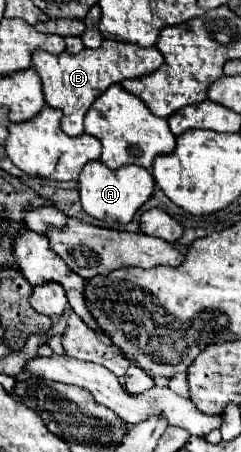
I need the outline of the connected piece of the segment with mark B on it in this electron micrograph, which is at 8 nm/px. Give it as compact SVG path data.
M104 39L98 49L84 49L76 55L70 55L66 51L60 53L60 55L52 55L48 51L34 51L32 53L32 67L38 71L38 75L42 79L42 89L44 89L46 103L64 113L62 131L68 133L68 135L82 135L84 133L84 123L82 121L84 121L86 111L90 109L94 99L100 97L110 85L120 83L124 79L134 79L134 77L148 75L148 73L156 71L162 63L164 63L164 57L156 47L140 47L140 45L134 45L134 43L118 43L118 41L112 41L112 39Z

